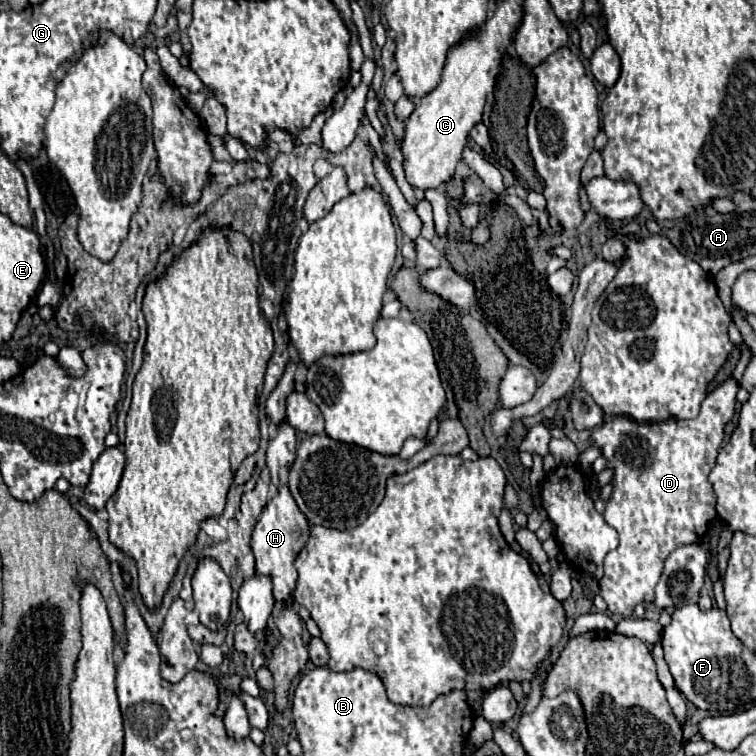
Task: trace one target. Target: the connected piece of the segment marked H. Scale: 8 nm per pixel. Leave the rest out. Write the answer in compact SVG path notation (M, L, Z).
M287 485L279 487L273 499L263 507L251 539L251 551L257 561L257 573L269 575L273 579L273 595L277 601L291 601L291 593L297 581L297 569L293 563L301 553L303 545L307 543L307 537L309 537L307 517L303 517L303 513L295 505L289 487Z

